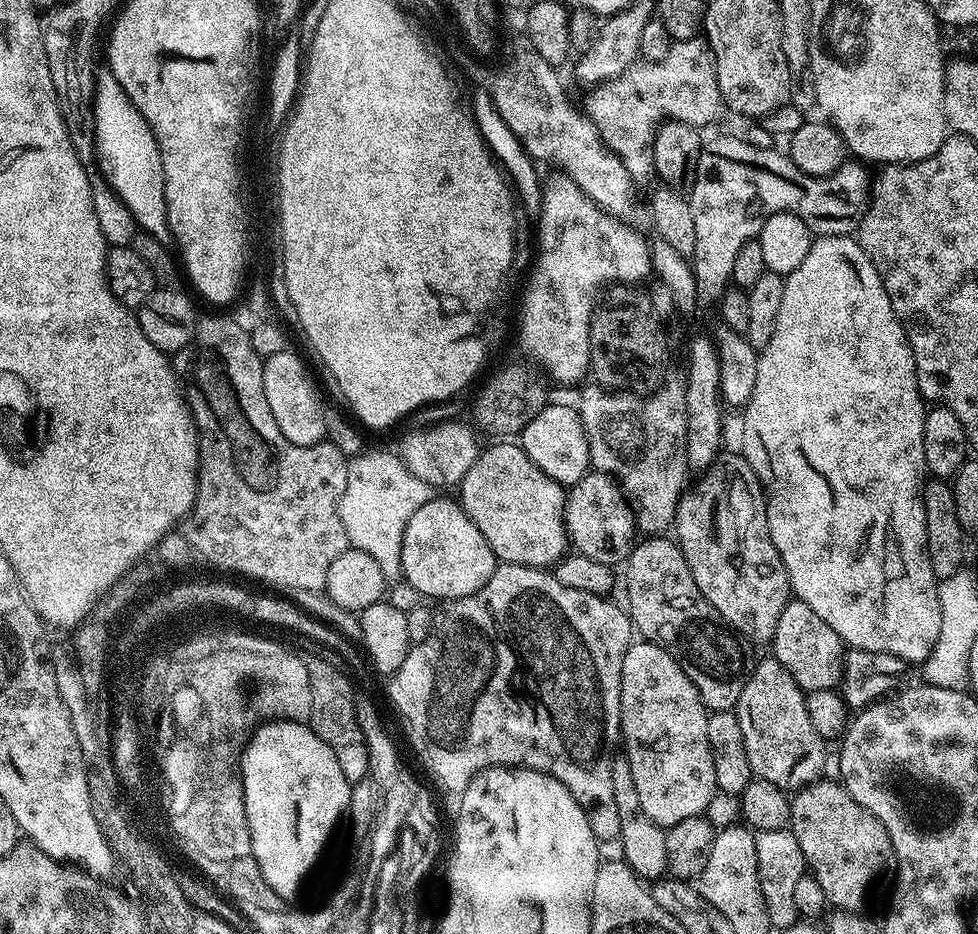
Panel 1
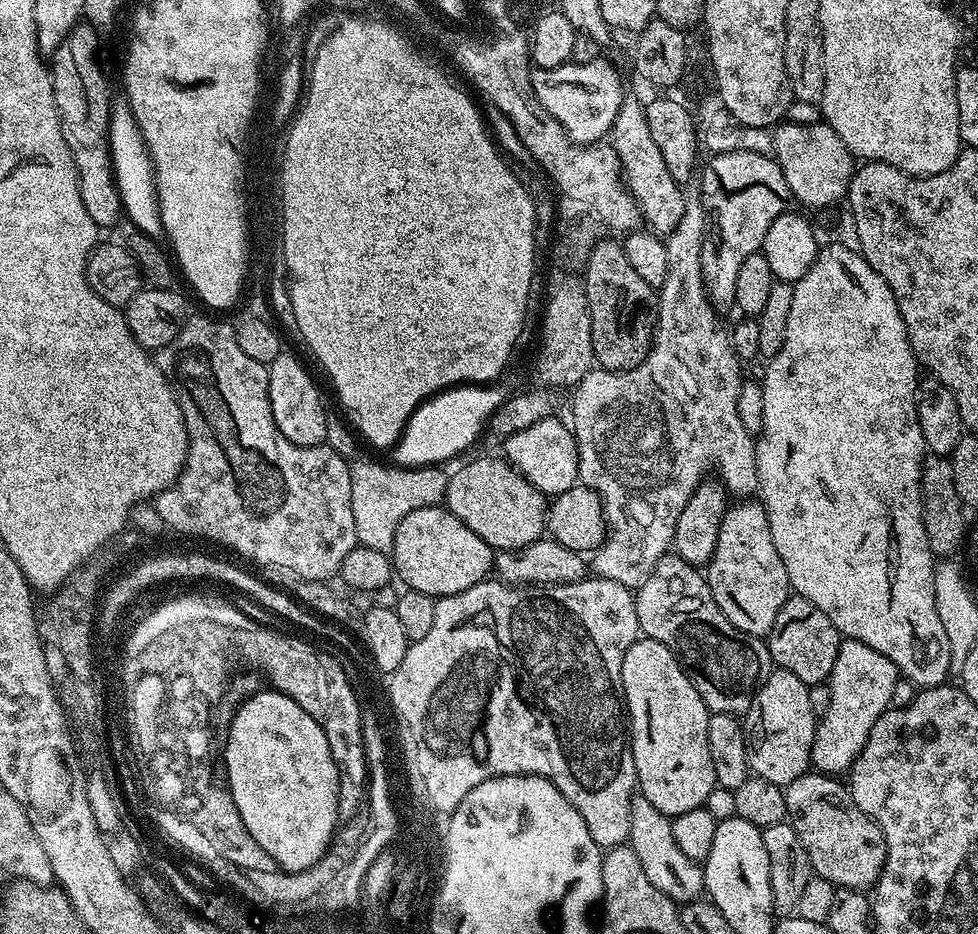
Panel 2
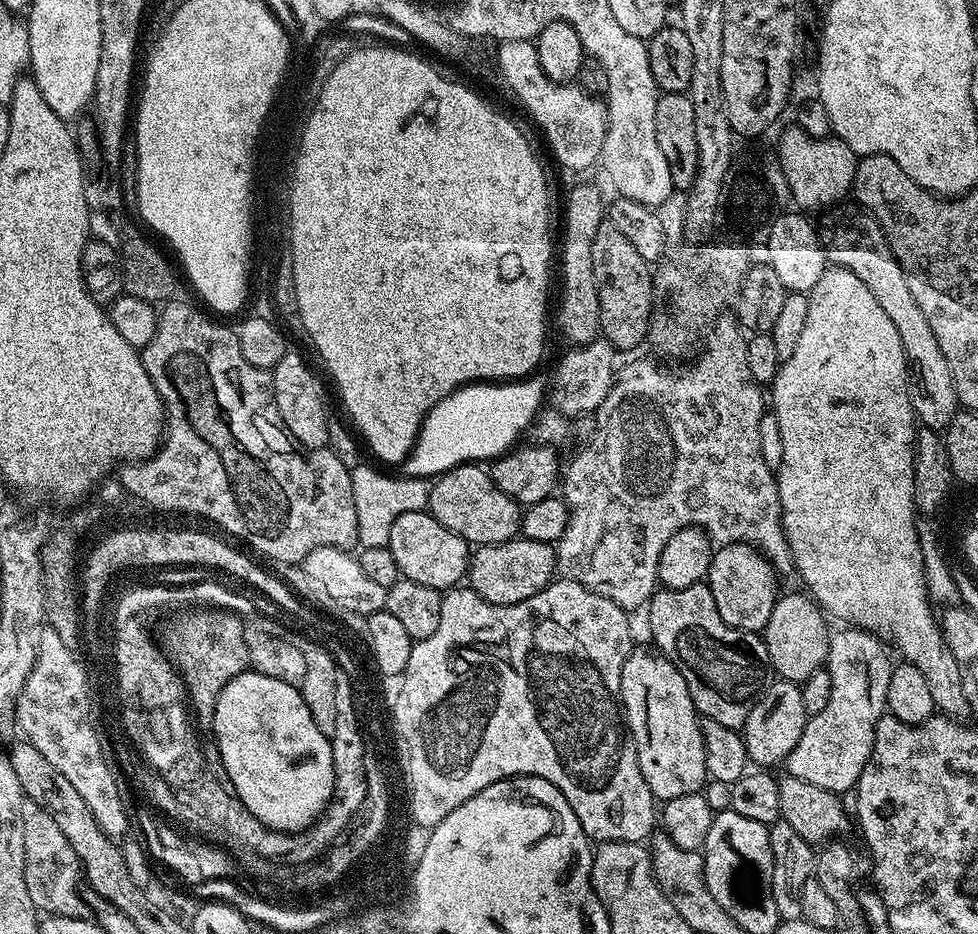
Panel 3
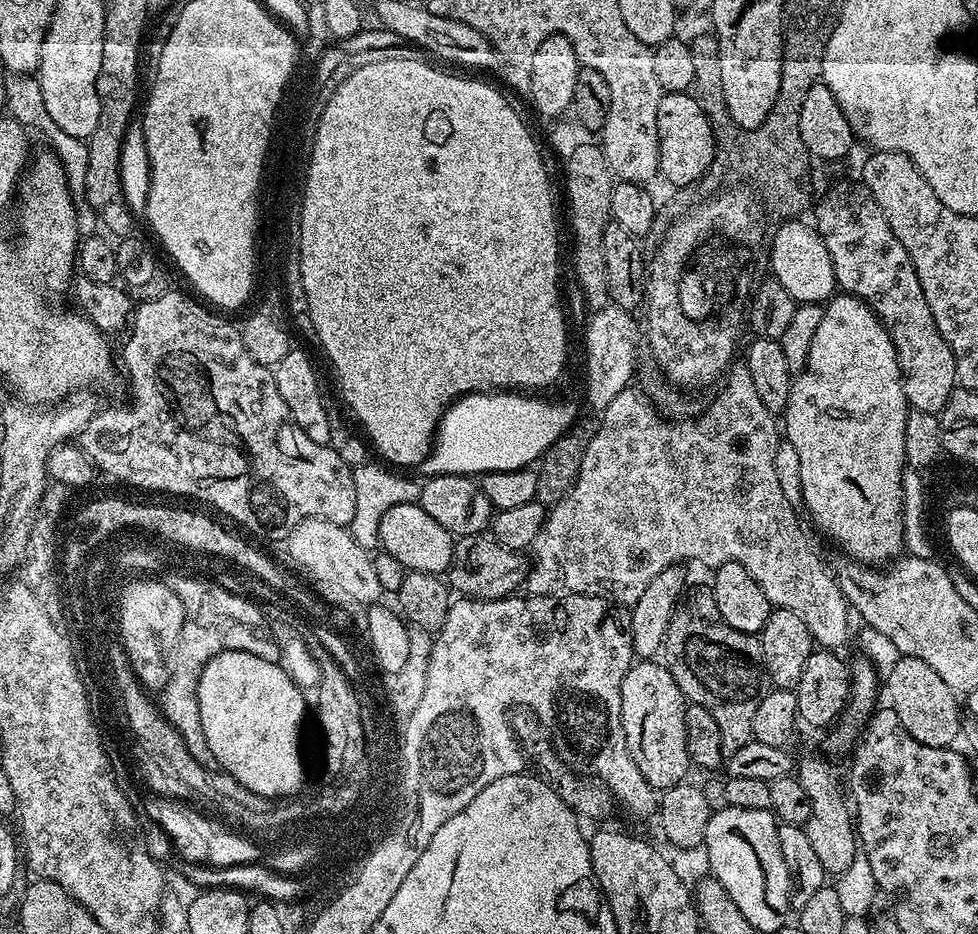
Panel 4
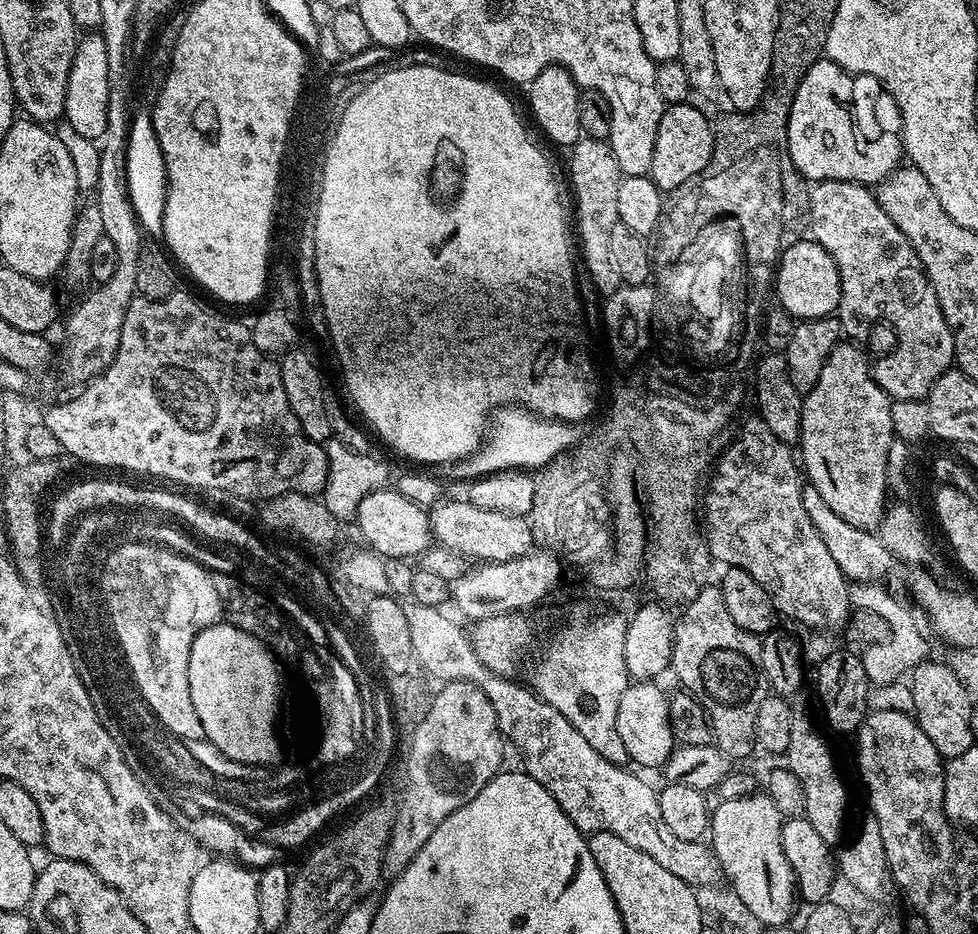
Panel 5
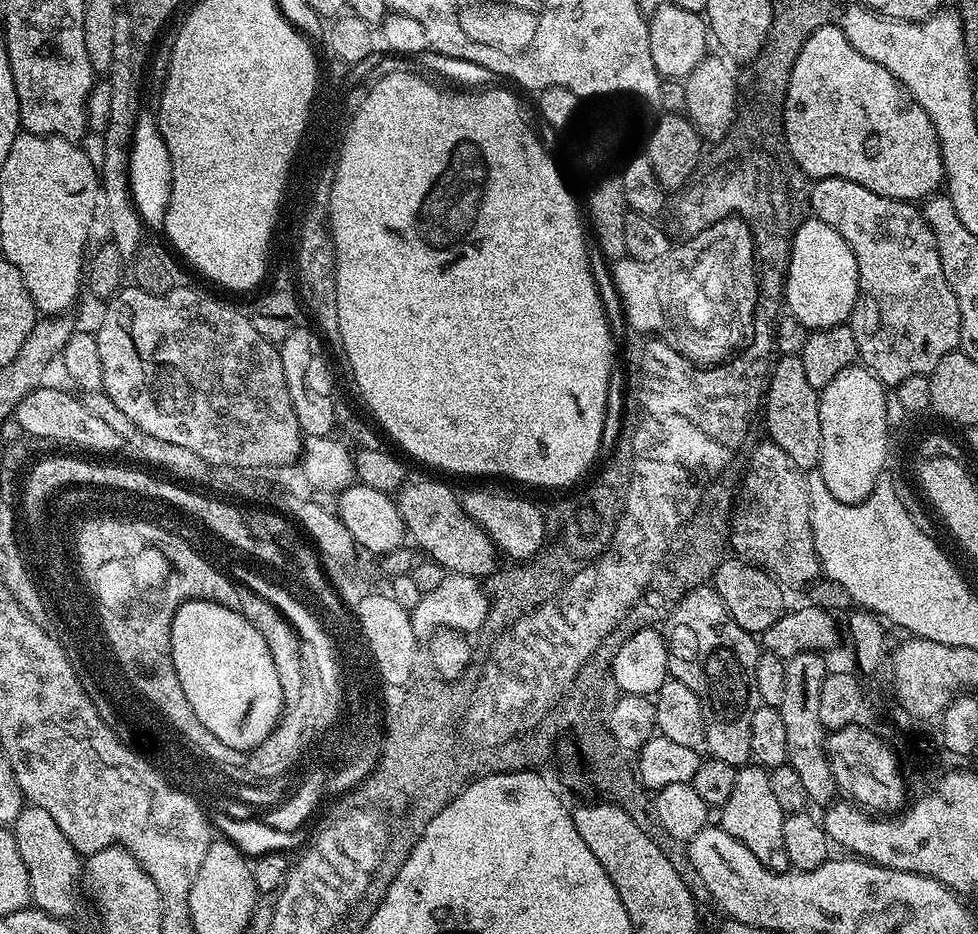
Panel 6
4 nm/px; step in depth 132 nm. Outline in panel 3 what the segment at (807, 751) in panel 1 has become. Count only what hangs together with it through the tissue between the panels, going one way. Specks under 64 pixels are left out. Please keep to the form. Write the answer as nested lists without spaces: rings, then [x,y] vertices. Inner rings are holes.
[[[773,679],[764,689],[764,695],[756,703],[754,710],[750,710],[750,718],[746,718],[742,729],[749,761],[756,766],[783,765],[790,750],[798,746],[798,738],[802,738],[802,730],[808,717],[806,706],[802,706],[800,684],[790,680]]]

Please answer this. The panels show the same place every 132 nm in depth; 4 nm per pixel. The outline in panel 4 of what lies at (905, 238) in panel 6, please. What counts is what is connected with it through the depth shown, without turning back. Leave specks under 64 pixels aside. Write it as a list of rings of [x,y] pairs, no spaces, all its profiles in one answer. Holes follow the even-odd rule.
[[[840,180],[819,200],[814,204],[814,227],[830,254],[839,291],[864,301],[884,323],[894,342],[909,405],[918,412],[938,414],[958,386],[956,363],[946,338],[938,330],[938,322],[934,322],[934,314],[930,314],[906,246],[898,242],[886,214],[882,214],[882,206],[874,202],[874,194],[862,182]]]

